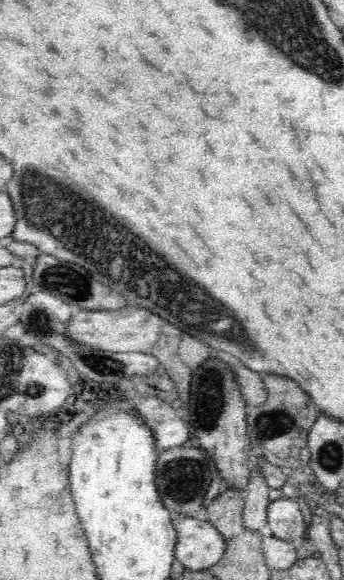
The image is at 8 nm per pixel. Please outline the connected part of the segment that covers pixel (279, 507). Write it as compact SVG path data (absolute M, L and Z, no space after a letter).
M281 497L268 506L268 531L286 541L307 537L308 525L304 521L297 499Z

